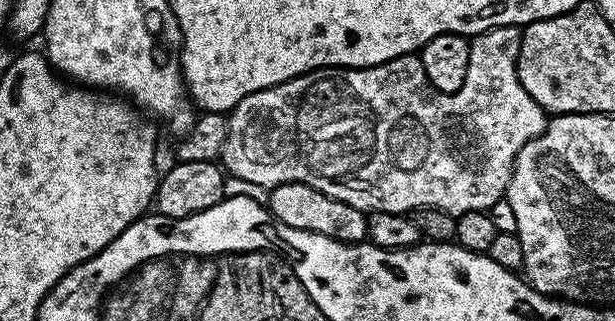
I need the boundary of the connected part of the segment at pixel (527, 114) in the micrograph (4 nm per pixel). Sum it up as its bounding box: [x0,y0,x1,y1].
[220,26,548,216]

